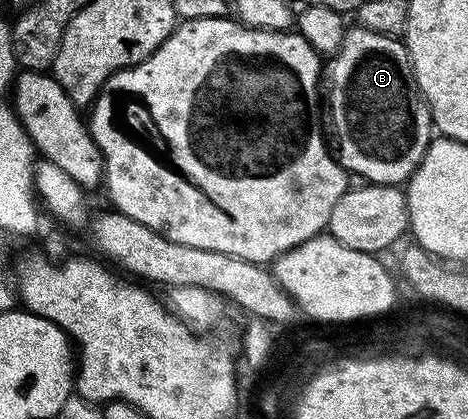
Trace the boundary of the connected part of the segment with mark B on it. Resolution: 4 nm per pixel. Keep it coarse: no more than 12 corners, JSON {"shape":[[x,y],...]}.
{"shape":[[355,25],[325,67],[344,171],[403,185],[433,138],[406,42]]}

